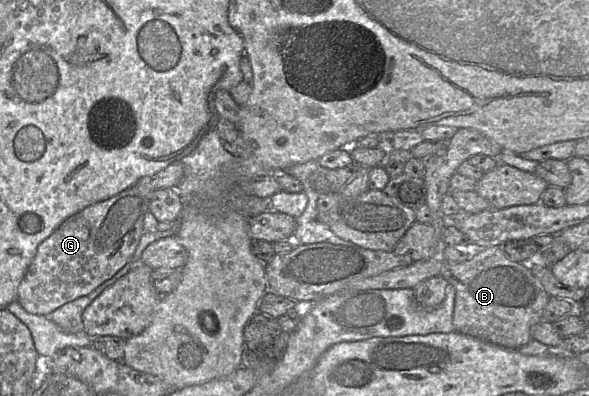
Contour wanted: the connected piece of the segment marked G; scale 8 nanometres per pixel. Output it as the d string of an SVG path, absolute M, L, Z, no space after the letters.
M132 186L65 220L39 245L18 287L19 304L29 313L46 316L113 277L131 260L145 233L144 217L154 191Z

